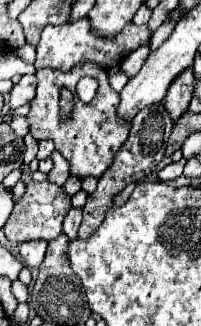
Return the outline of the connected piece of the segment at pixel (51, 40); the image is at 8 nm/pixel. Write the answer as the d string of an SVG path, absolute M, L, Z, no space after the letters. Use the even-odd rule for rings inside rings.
M77 19L73 23L67 23L63 27L45 27L41 33L41 41L37 45L37 61L35 67L43 69L43 67L51 67L57 71L71 71L75 65L83 65L83 63L95 63L101 69L111 69L115 65L121 63L121 59L125 59L133 49L143 47L149 43L149 25L135 25L133 21L129 21L121 33L117 33L115 37L97 37L91 31L89 19Z

